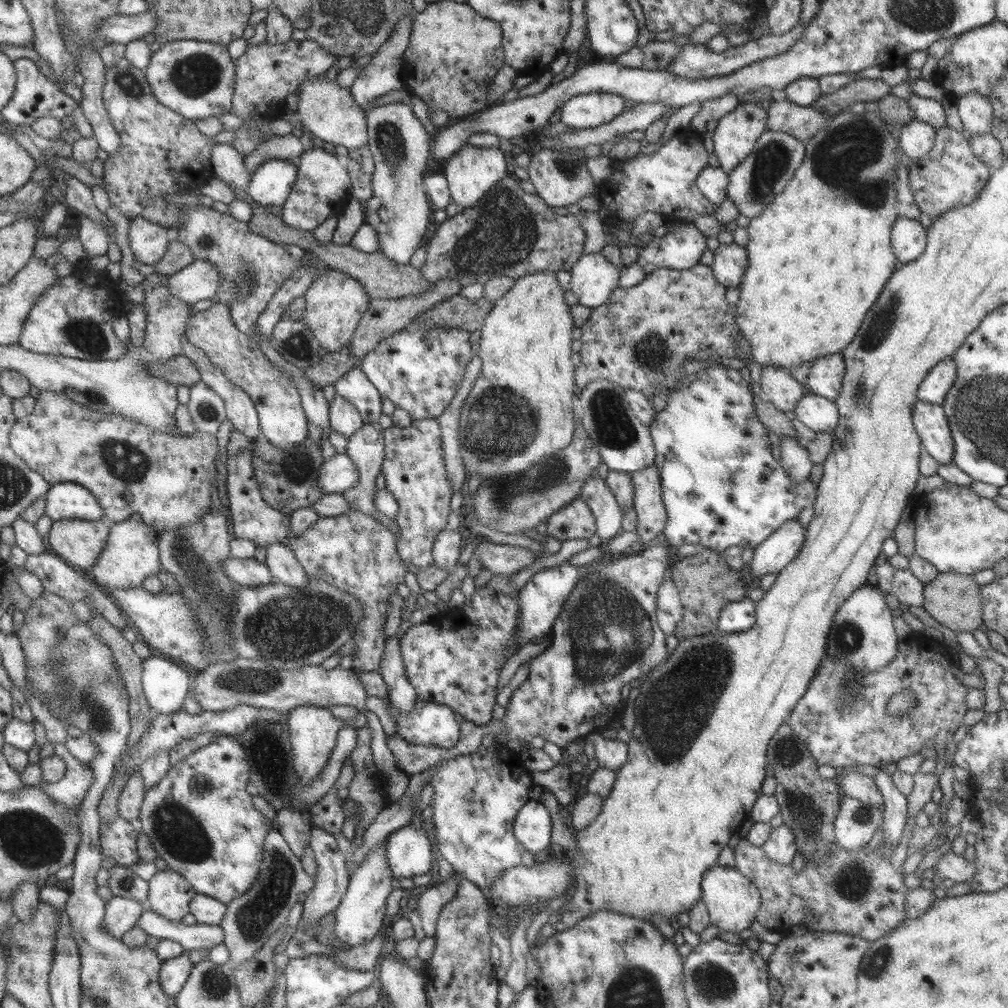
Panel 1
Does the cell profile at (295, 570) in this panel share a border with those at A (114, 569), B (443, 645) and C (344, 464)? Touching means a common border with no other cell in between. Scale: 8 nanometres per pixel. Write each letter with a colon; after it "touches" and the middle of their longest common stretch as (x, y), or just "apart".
A: apart
B: apart
C: apart

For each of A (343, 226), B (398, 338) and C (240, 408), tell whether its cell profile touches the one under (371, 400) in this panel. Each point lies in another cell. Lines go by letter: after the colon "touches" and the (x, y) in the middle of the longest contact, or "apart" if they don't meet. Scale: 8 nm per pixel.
A: apart
B: touches (370, 381)
C: apart

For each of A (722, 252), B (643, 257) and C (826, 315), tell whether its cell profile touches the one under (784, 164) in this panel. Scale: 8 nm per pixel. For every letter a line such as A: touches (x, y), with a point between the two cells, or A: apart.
A: apart
B: apart
C: touches (784, 185)

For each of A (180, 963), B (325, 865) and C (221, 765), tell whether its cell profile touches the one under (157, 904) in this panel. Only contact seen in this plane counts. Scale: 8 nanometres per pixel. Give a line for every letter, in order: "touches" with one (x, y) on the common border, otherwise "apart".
A: apart
B: apart
C: touches (183, 878)

